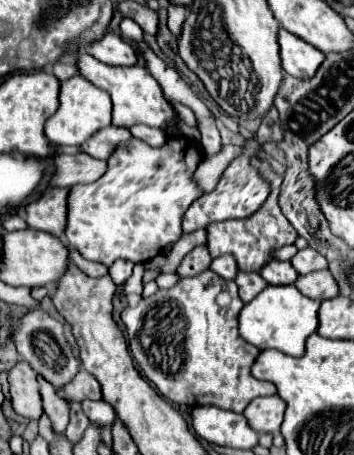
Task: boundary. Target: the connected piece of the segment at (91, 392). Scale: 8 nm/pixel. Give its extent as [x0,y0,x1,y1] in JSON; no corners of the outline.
[56,370,102,402]

